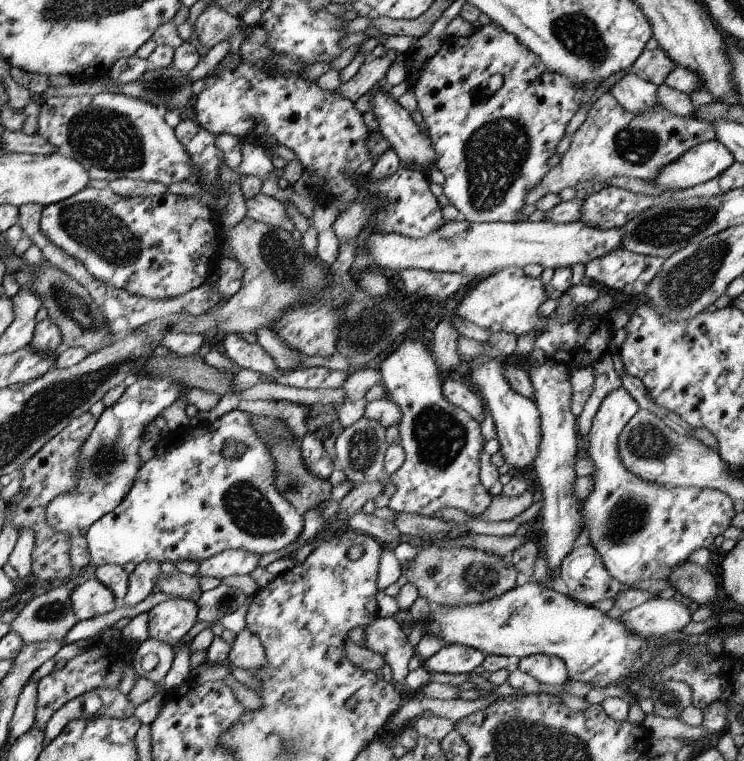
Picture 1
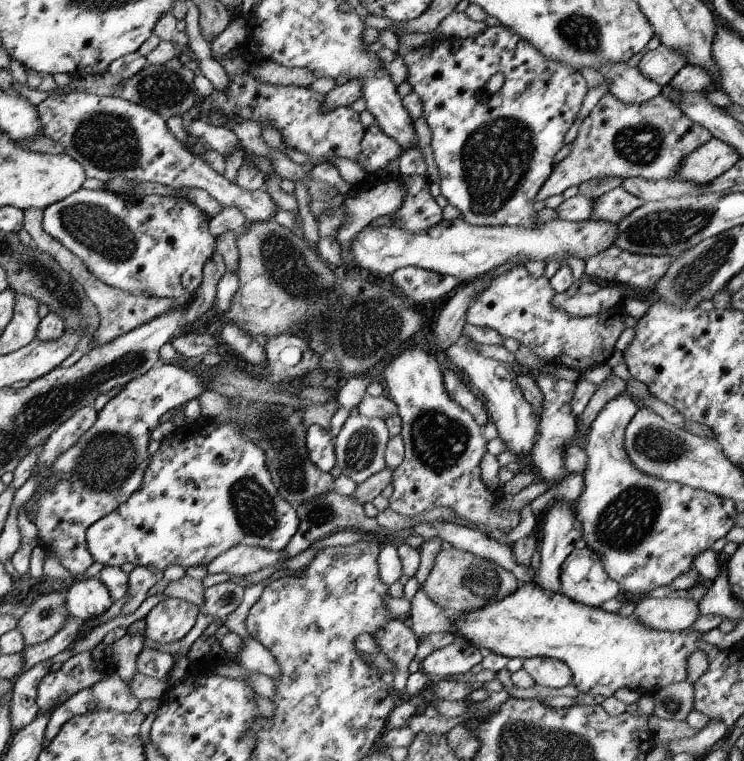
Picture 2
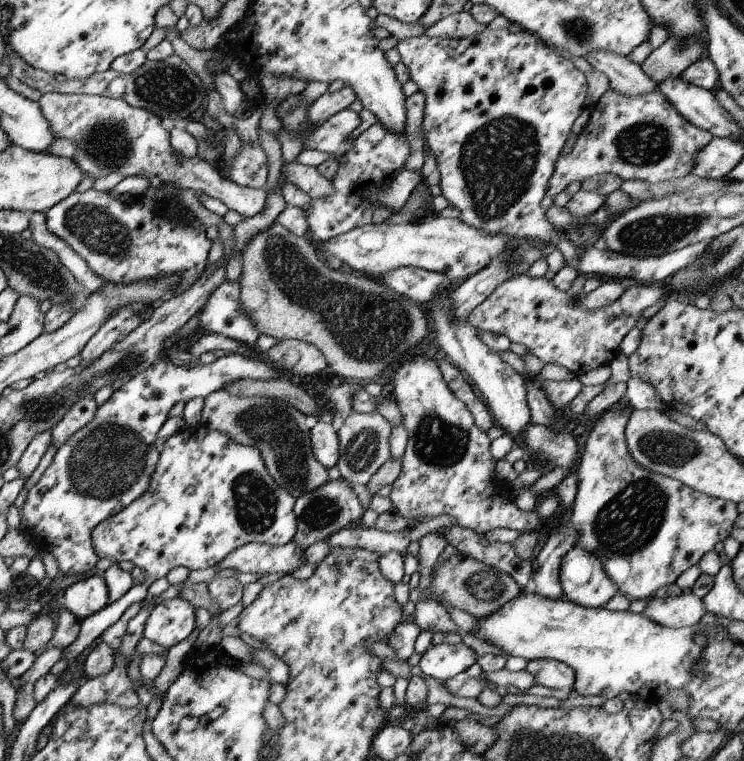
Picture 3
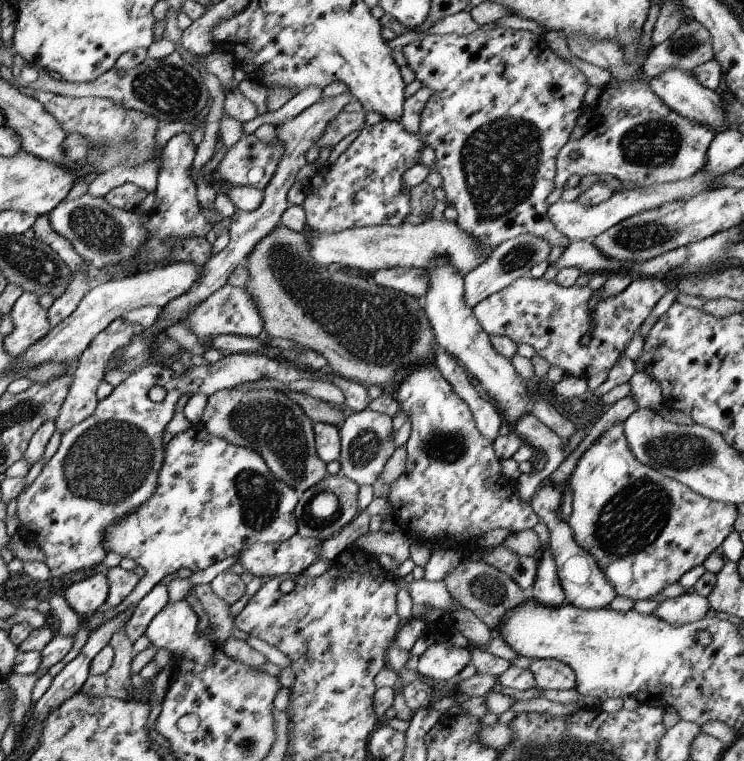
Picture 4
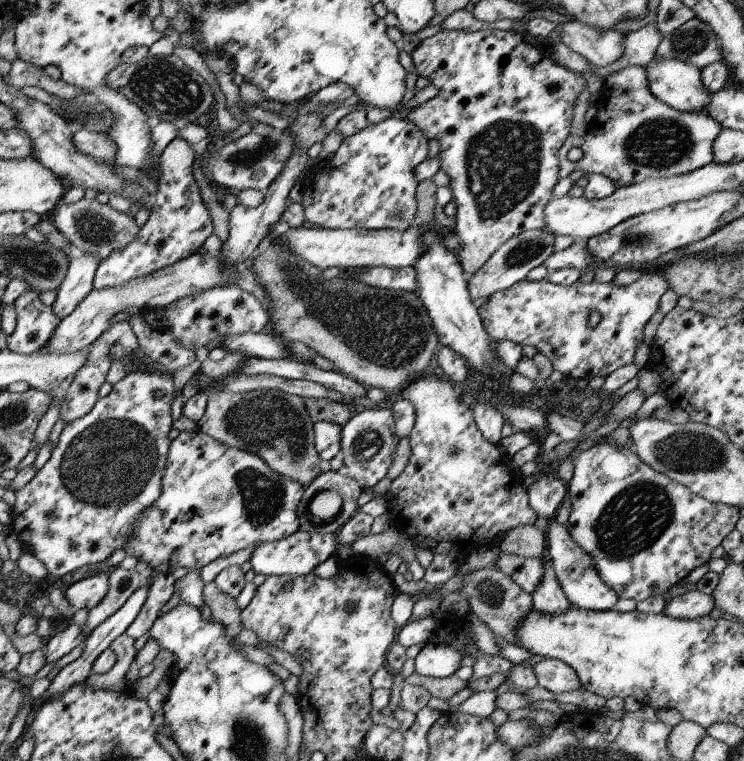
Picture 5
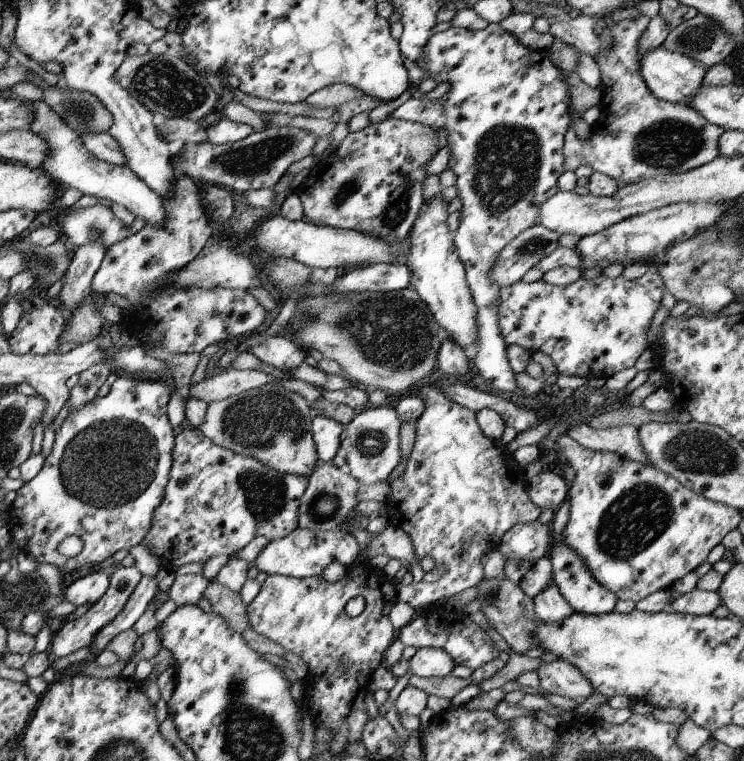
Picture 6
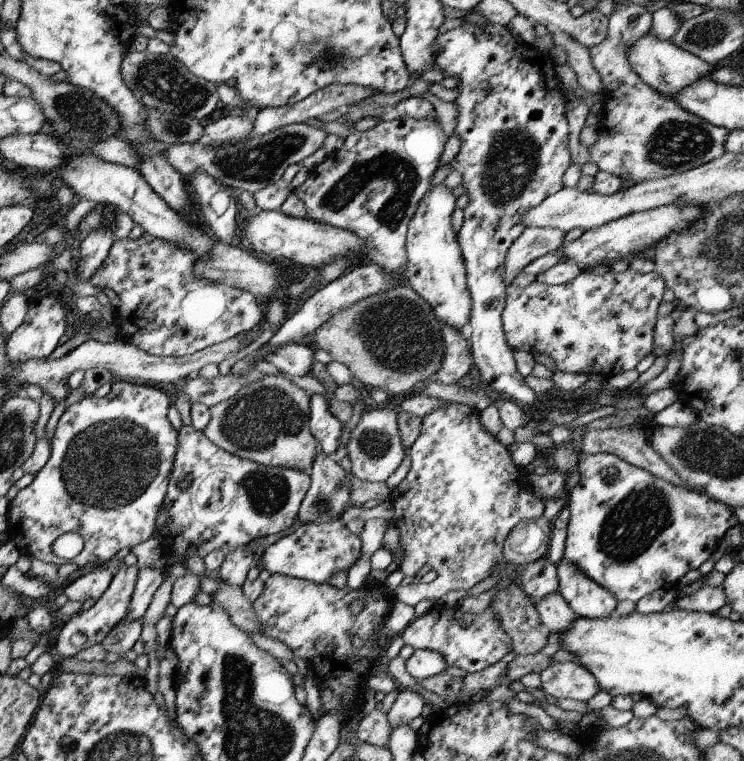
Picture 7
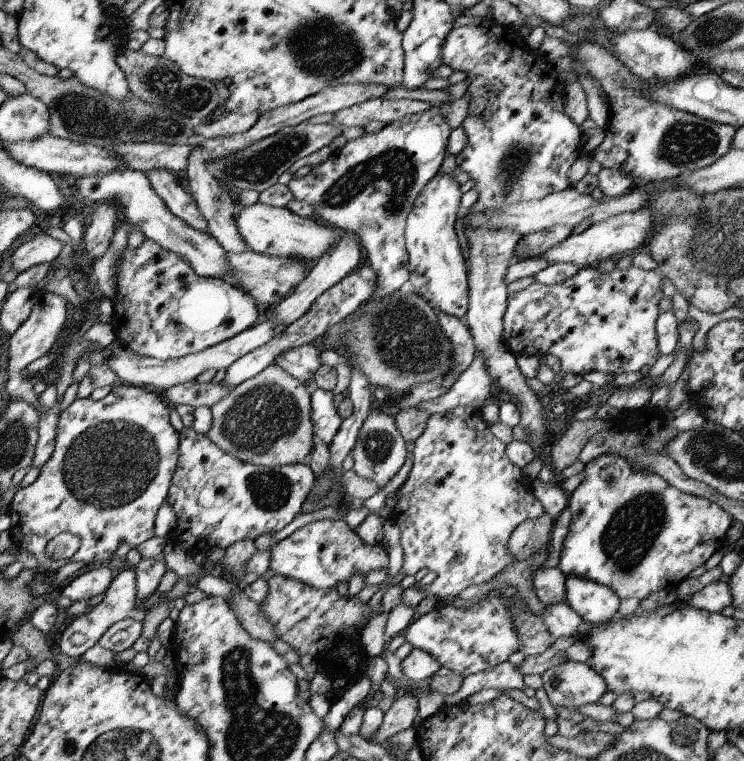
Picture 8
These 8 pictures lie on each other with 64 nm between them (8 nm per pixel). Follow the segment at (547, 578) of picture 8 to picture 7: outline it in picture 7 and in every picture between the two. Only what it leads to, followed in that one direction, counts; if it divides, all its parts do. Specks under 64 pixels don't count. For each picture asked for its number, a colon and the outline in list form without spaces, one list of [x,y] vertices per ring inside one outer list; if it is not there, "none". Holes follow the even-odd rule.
7: [[[539,558],[531,564],[517,566],[519,572],[519,582],[527,594],[527,598],[543,600],[545,596],[559,594],[559,576],[557,576],[557,566],[549,564],[547,558]]]

